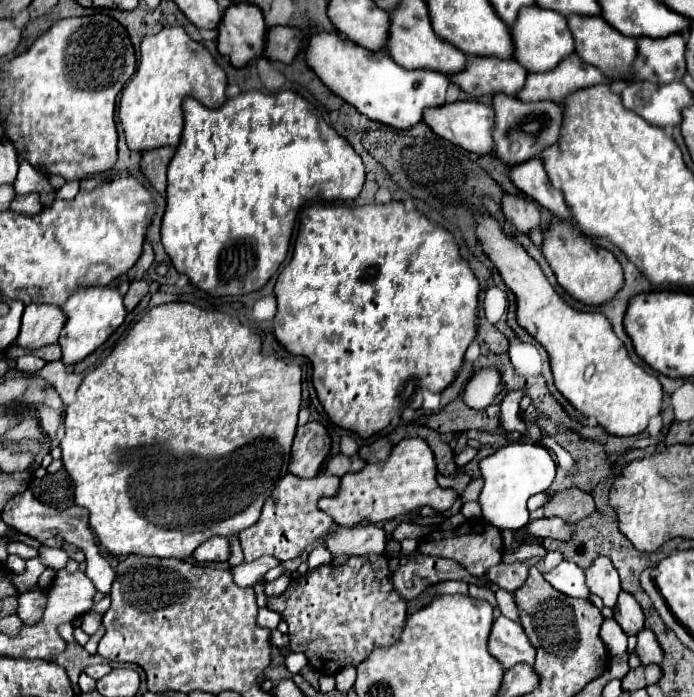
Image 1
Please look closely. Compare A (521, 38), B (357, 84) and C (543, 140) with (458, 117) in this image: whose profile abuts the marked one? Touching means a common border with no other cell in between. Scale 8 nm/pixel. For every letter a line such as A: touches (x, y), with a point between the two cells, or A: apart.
A: apart
B: touches (431, 108)
C: touches (492, 128)

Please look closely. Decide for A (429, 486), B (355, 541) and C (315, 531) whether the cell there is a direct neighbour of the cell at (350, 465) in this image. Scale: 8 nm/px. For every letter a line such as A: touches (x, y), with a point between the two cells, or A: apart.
A: touches (353, 472)
B: apart
C: touches (331, 475)

